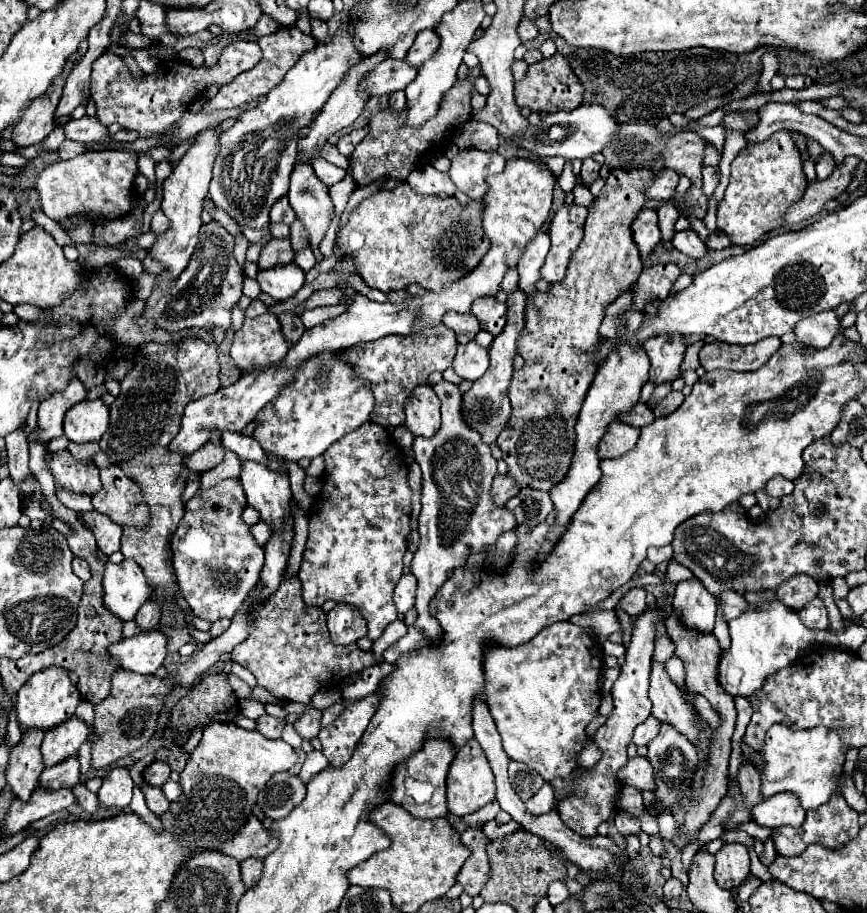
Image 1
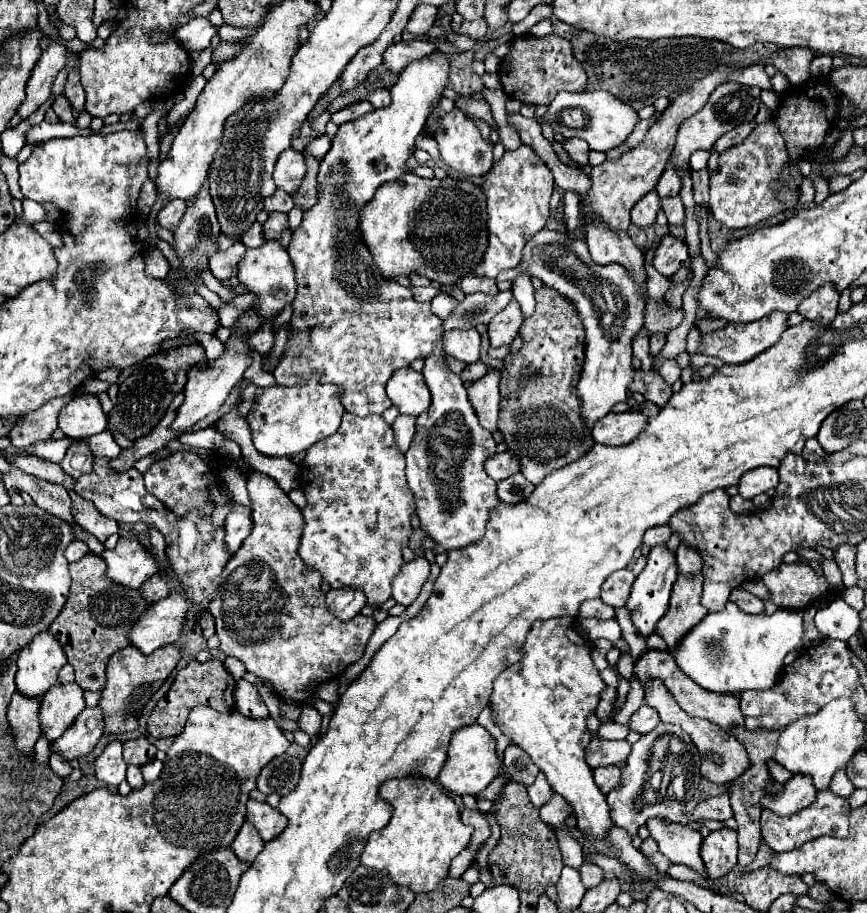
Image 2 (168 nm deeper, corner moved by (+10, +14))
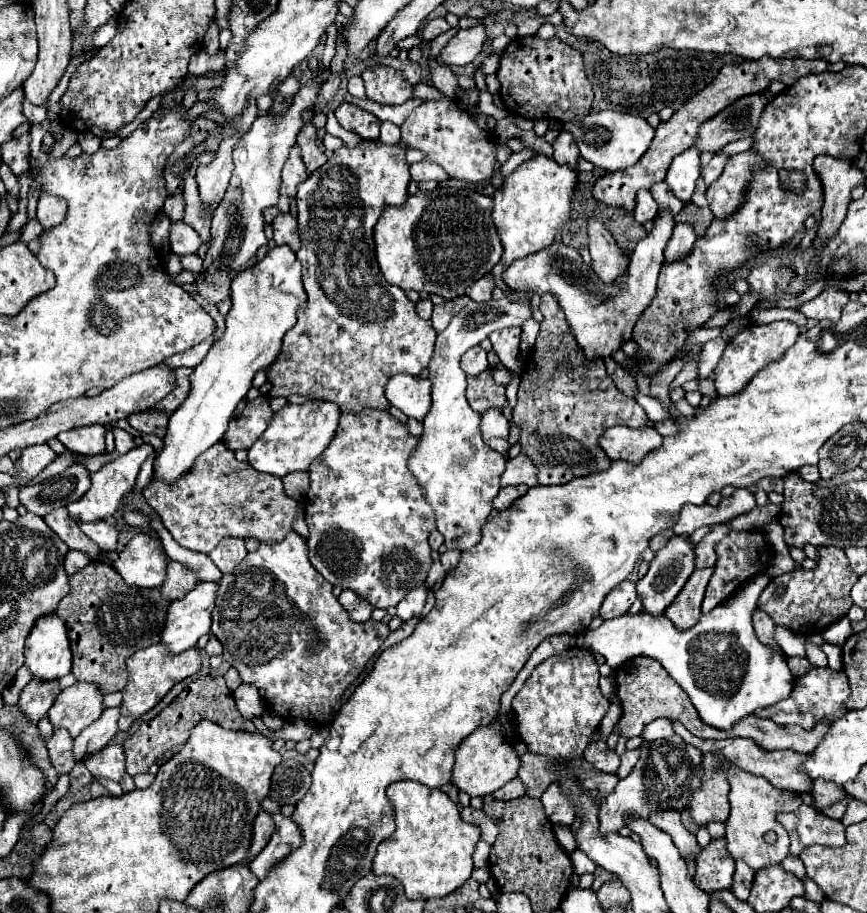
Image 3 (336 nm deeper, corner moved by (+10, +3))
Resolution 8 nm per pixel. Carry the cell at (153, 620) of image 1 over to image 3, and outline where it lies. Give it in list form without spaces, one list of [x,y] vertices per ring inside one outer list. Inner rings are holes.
[[[170,561],[168,565],[168,575],[162,585],[162,593],[168,599],[182,599],[188,591],[192,591],[198,583],[198,577],[192,569],[188,569],[184,563]]]

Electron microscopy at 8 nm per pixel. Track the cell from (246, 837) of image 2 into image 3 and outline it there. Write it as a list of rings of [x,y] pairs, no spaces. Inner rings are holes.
[[[260,811],[256,821],[254,821],[254,841],[252,841],[252,847],[250,847],[250,855],[248,859],[254,859],[264,847],[266,843],[270,841],[270,835],[274,833],[274,821],[272,821],[272,815],[268,811]]]

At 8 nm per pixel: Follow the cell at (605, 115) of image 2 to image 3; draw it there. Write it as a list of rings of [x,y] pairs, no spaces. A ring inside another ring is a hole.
[[[618,111],[590,113],[590,115],[586,115],[586,119],[582,123],[574,123],[574,121],[564,123],[564,129],[574,135],[574,141],[578,145],[582,157],[606,171],[620,171],[620,169],[632,167],[648,151],[652,137],[654,137],[654,129],[648,125],[646,119],[642,119],[638,115],[630,115],[630,113],[618,113]],[[602,129],[608,133],[606,141],[602,141],[598,137],[598,133]]]

